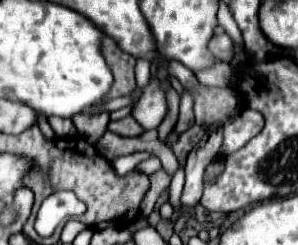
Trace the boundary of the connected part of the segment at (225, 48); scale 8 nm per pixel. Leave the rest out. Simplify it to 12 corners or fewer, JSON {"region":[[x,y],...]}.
{"region":[[225,32],[213,34],[209,52],[229,62],[233,42]]}

